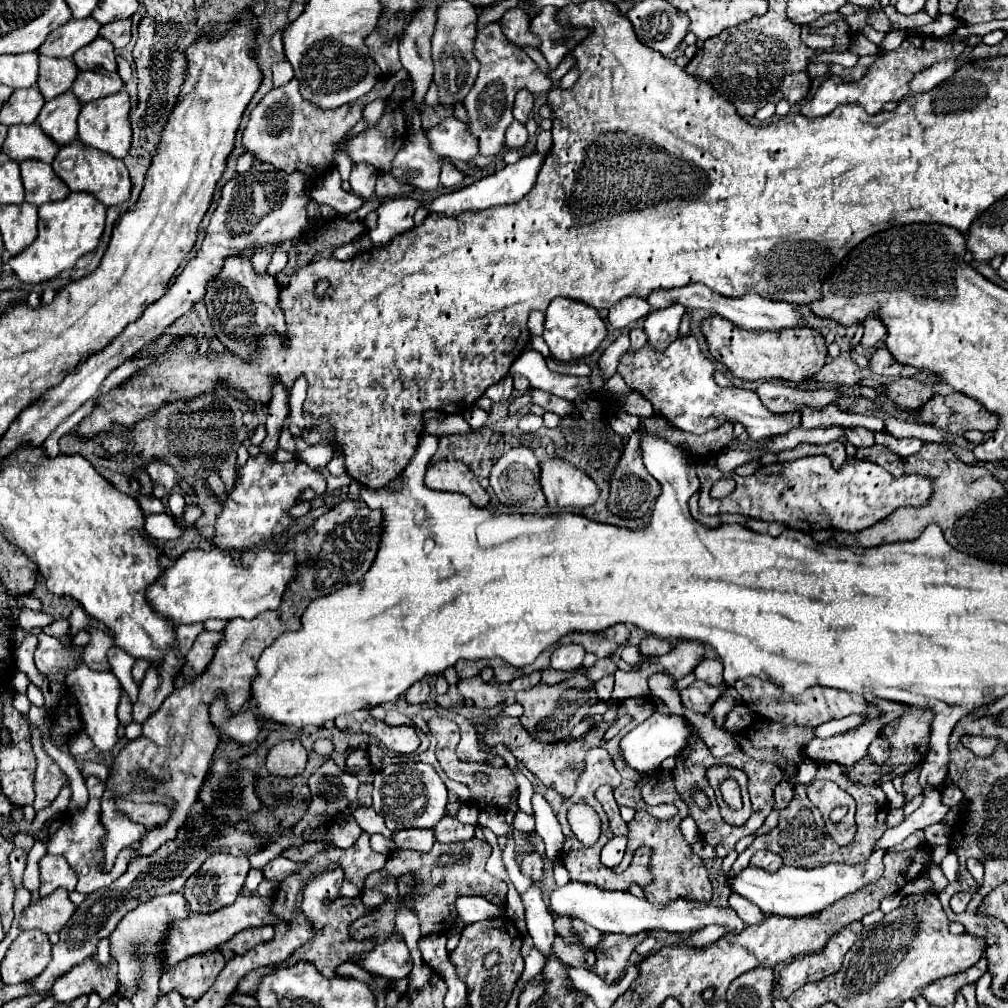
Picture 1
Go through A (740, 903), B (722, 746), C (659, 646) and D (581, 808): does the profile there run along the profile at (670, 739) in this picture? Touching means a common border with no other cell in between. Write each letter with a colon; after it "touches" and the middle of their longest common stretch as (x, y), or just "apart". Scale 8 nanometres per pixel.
A: apart
B: touches (693, 726)
C: apart
D: apart

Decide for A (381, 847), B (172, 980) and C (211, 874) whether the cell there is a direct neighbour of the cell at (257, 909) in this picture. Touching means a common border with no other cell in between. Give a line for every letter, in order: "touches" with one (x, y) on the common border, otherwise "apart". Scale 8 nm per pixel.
A: apart
B: touches (190, 956)
C: touches (216, 910)

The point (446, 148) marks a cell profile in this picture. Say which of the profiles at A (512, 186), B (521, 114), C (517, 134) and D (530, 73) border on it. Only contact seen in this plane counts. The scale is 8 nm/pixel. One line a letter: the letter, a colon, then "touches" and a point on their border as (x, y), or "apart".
A: apart
B: apart
C: apart
D: touches (475, 137)

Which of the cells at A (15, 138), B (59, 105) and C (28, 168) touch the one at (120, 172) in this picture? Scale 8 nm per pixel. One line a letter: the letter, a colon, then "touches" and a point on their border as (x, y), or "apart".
A: touches (55, 155)
B: touches (68, 142)
C: touches (60, 178)

